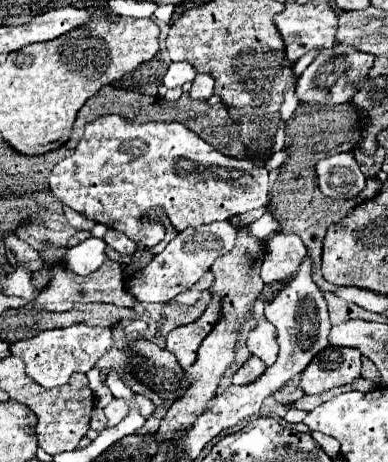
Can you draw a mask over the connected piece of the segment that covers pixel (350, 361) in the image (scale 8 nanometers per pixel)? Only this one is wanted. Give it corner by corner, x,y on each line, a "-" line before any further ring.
327,346
301,374
305,394
321,394
335,386
351,384
361,372
361,352
355,348

